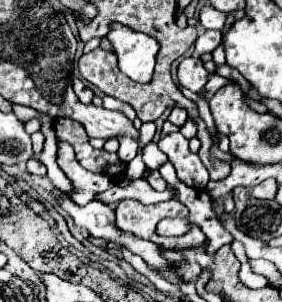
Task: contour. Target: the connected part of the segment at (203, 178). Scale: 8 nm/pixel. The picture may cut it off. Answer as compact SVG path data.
M178 131L172 135L166 135L158 141L160 151L164 151L168 155L168 159L174 163L178 179L190 187L196 189L204 189L210 181L208 169L202 165L200 157L194 155L188 149L188 139Z

